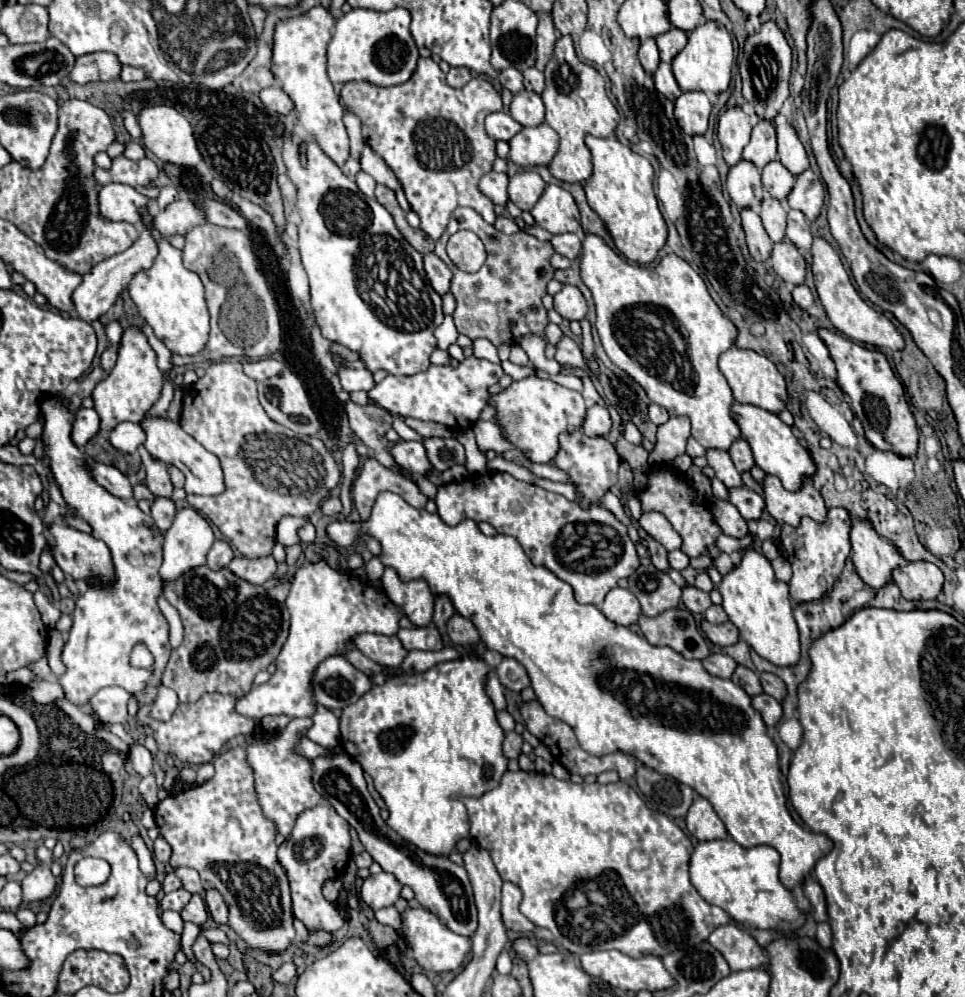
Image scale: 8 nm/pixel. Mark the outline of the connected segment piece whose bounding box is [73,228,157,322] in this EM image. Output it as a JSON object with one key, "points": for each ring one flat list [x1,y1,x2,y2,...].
{"points":[[141,228,141,234,139,234,137,242,133,242,133,246,129,246,125,252,111,256,109,260,103,260,101,264,93,266,91,272,85,274,83,282,73,292,73,302,75,302,75,310,77,310,79,318,83,318,85,322,93,322,93,320,101,318,103,314,107,314,113,308,119,294,129,286,133,272,141,272,141,268,149,268,149,264,153,264,153,256,157,256,157,242,153,240,153,232,149,232,149,228]]}

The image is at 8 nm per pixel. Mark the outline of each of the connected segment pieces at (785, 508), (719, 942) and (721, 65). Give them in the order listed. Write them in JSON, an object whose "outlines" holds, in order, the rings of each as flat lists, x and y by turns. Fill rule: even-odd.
{"outlines":[[[775,476,765,478,765,504,767,512,781,524,791,524,797,528,801,518,809,516,817,522,825,520,827,506,821,500,817,488,813,488,811,480,805,480,799,492,789,492,783,488,781,480]],[[735,922,715,928,709,936,709,944,725,956,731,970,769,968,769,958,765,950]],[[707,20,689,32,687,46,673,58,671,62,675,80,683,92,701,90,711,96,727,90,731,82,731,66,733,66,733,42,727,28,715,20]]]}

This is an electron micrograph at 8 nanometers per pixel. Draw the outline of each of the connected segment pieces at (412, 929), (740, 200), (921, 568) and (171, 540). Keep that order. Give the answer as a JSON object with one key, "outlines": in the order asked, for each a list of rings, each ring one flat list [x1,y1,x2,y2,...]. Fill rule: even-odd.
{"outlines":[[[407,908,403,912,403,920,405,920,403,928,401,928,403,940,413,950,413,958,427,970,433,970,433,972,457,970,463,964,463,960,467,958,467,954,471,952,471,940,467,936,459,938,455,932,445,928,439,920,431,922,429,912,415,912,415,910]],[[739,160,727,174,727,190,731,200,739,206,757,208,763,200,763,184,759,168,753,168,749,160]],[[903,562,895,572,893,580,899,586,903,598,911,602,935,600,943,592,943,572,929,562]],[[185,506,177,512,171,528,165,532,165,542,163,542,163,566,159,570,163,580,175,580,177,576,181,576,183,572,197,568,201,564,205,564,205,556,207,550,211,548,215,536,213,530,209,526,209,522,191,506]]]}

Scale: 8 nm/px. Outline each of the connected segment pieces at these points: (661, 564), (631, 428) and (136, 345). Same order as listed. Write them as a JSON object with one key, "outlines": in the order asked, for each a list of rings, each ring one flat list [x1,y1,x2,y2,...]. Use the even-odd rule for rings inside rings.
{"outlines":[[[639,528,639,534,641,534,641,538,643,538,643,540,647,540,647,542,649,542,649,544,647,544,647,548,649,548,649,556,651,556,651,562,655,564,655,568,657,568,657,570,661,570,661,572,671,570,671,566,669,566,669,562,667,562,667,550,665,550,659,542,655,542,651,536,647,536,641,528]],[[623,422,623,438,629,440,631,444,637,444,637,446,641,444,641,432,633,422]],[[129,326,125,328,121,336,119,346,119,360,111,374,97,384,93,390,93,402,95,410,101,416,101,430,111,430,115,424,129,420,129,422,141,422,147,414,147,410,159,400,161,388,165,384,165,376,157,366,157,354,147,342,147,336,141,328]]]}

